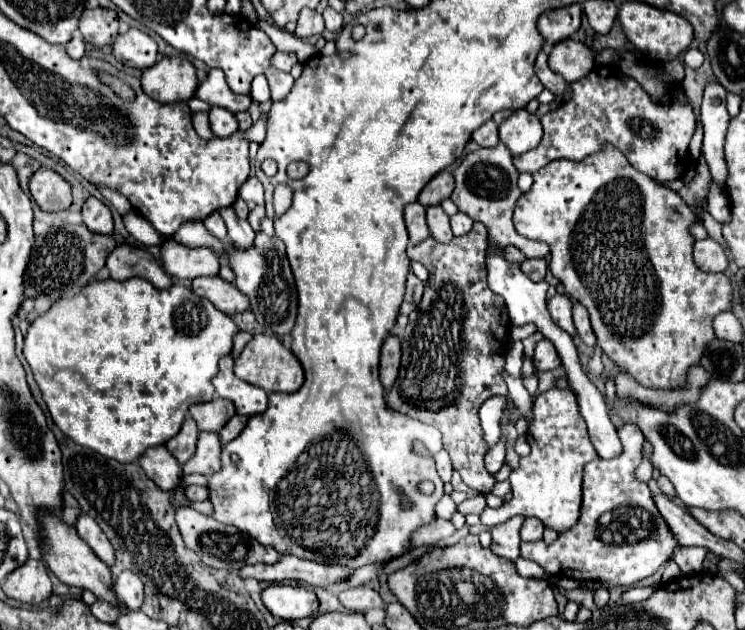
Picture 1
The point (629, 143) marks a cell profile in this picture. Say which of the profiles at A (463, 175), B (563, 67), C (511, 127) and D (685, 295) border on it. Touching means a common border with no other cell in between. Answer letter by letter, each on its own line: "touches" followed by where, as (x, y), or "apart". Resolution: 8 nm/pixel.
A: touches (514, 165)
B: touches (583, 76)
C: touches (537, 144)
D: touches (597, 152)

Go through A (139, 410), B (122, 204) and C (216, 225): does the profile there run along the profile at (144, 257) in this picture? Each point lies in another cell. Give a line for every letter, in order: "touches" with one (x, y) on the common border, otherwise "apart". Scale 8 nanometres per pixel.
A: touches (142, 278)
B: apart
C: apart

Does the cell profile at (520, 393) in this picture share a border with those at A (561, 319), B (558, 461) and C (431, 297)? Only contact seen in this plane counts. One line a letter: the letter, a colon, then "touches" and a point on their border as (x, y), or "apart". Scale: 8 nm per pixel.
A: apart
B: touches (531, 410)
C: touches (504, 382)

